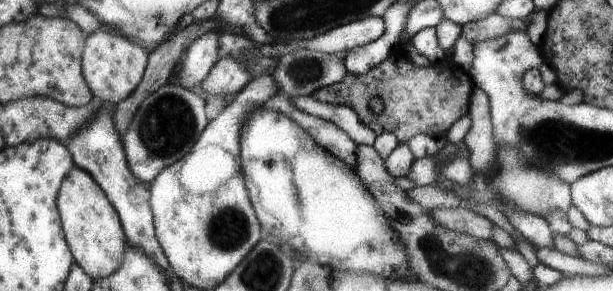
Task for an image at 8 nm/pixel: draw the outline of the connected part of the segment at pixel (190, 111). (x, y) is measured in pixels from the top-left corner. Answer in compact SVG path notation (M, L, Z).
M173 81L152 92L133 113L126 133L123 135L123 150L128 169L140 183L150 183L164 168L183 158L196 143L204 128L209 124L206 118L205 100L196 89L184 89Z

